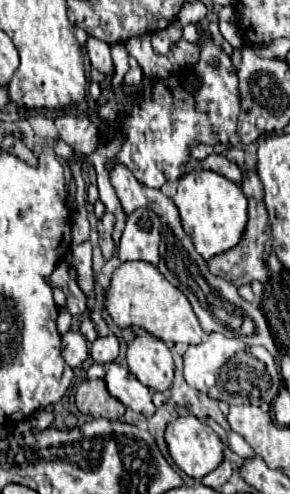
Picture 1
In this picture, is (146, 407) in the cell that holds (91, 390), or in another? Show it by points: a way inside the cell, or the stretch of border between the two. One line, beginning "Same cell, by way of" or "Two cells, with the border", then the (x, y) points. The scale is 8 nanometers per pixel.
Two cells, with the border (103, 378), (103, 380), (106, 382), (110, 395), (113, 395), (114, 397), (116, 397), (116, 399), (119, 399), (127, 408)

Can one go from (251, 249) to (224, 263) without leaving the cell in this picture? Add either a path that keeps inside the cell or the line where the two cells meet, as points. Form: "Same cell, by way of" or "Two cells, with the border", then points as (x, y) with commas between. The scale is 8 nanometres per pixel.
Same cell, by way of (223, 260)

